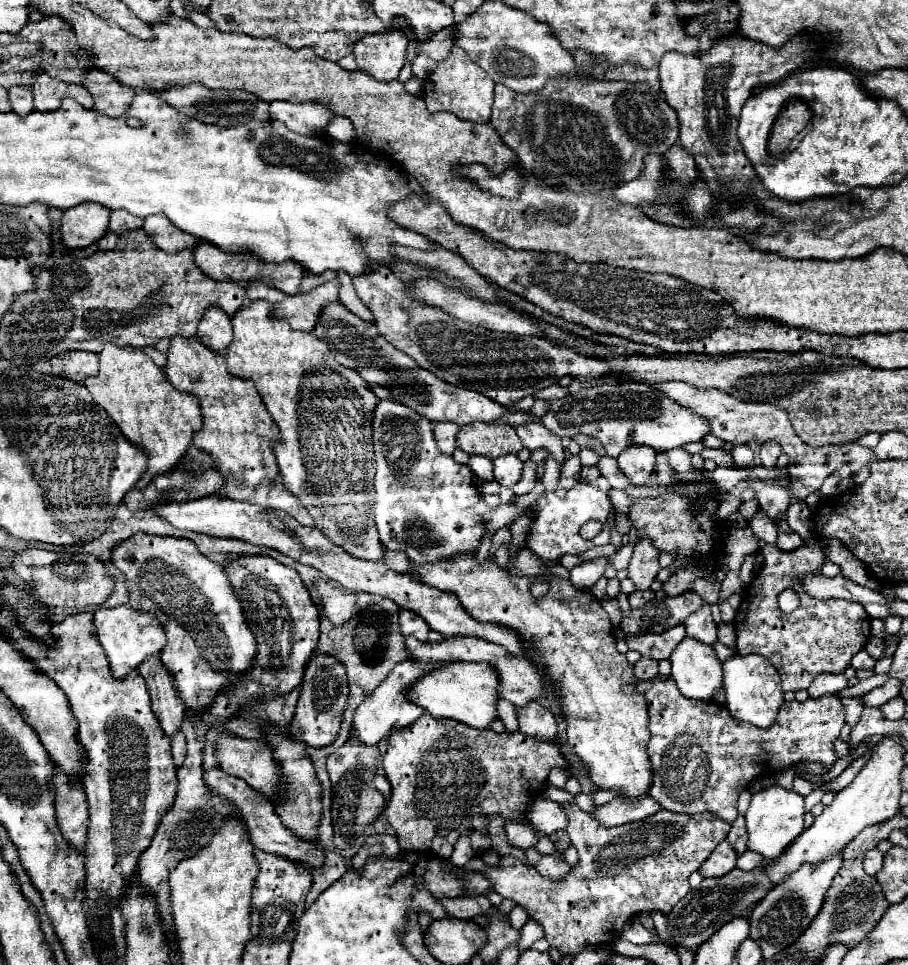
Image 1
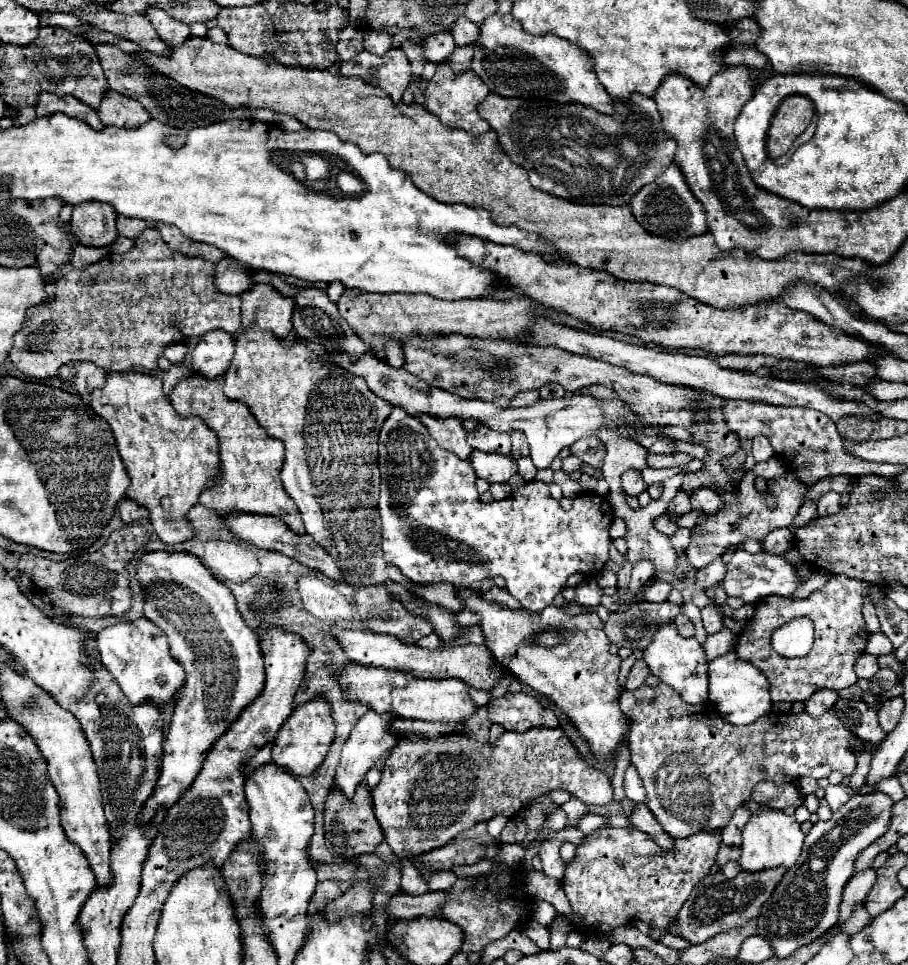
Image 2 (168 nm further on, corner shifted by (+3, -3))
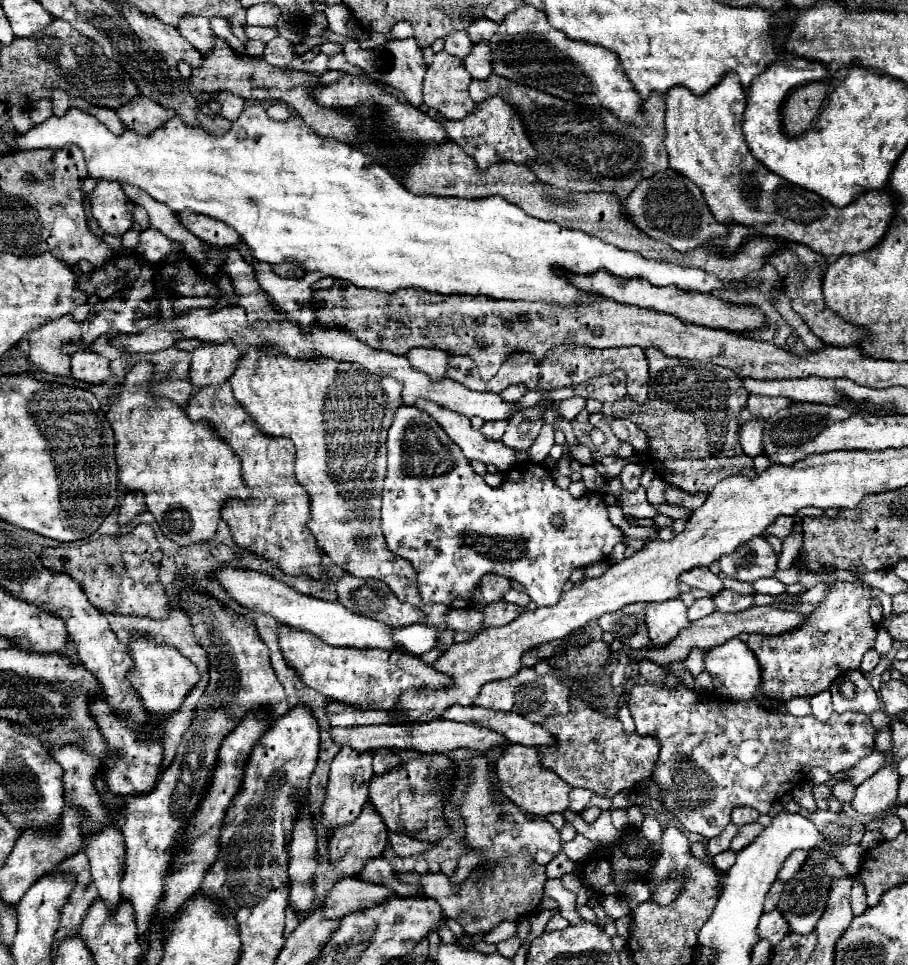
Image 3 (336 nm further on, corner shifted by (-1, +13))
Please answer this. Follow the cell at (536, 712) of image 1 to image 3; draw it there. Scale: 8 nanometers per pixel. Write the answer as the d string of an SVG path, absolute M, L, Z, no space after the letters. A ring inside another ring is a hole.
M522 668L516 676L506 678L506 680L498 680L498 682L488 682L484 684L480 696L476 698L476 706L482 708L490 708L490 710L504 710L504 712L516 712L520 716L524 716L530 722L540 724L546 716L550 714L564 714L568 712L570 704L570 690L562 684L562 680L558 676L538 676L532 668Z

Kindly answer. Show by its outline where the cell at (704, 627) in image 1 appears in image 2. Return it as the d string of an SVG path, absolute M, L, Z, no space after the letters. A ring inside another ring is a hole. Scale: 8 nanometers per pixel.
M706 606L702 610L702 624L704 624L708 634L716 634L716 632L720 632L724 628L724 618L722 616L724 614L716 606Z

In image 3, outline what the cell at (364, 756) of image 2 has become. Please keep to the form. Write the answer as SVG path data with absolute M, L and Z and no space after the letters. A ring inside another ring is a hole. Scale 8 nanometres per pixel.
M344 744L342 750L332 760L328 794L326 794L326 802L322 806L322 818L324 818L326 828L336 828L338 824L348 824L360 814L364 802L368 800L368 782L374 776L372 756L374 756L374 750L362 750L360 752L360 750L350 748L348 744Z

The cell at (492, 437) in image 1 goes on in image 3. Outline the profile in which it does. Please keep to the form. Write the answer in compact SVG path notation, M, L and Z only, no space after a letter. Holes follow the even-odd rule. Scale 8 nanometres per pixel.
M488 420L488 422L484 422L484 426L480 428L480 432L486 436L486 438L490 438L490 440L500 440L502 438L502 434L506 432L506 426L508 426L508 422L506 420Z

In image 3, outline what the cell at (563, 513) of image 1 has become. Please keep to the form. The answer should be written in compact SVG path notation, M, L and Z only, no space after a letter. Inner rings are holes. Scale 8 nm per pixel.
M402 404L396 410L394 420L392 420L392 426L388 430L386 446L388 446L388 472L386 472L384 490L382 490L382 532L384 532L384 538L386 538L386 544L388 544L390 552L394 552L394 554L398 554L398 556L402 556L402 558L406 558L406 560L412 562L412 566L414 566L414 570L418 574L420 594L428 602L444 602L444 604L448 604L452 608L466 608L470 604L472 590L480 582L480 578L486 572L494 572L494 574L500 574L504 578L512 578L512 580L520 582L522 588L524 588L524 592L532 598L532 602L536 606L552 606L560 598L562 588L564 588L566 580L570 578L572 570L586 568L586 566L590 566L594 562L600 562L600 560L608 560L612 548L622 540L622 530L616 528L610 522L610 518L608 518L608 506L606 506L604 494L600 494L600 492L586 492L584 496L574 498L574 496L568 494L568 490L562 490L562 488L558 488L554 484L552 474L550 474L550 470L546 466L542 468L536 462L522 462L522 464L526 464L524 468L510 470L504 476L504 482L498 488L490 488L484 482L484 478L472 470L468 458L464 458L464 454L460 452L460 448L456 448L456 444L452 444L452 440L448 440L448 434L440 428L440 424L436 424L436 420L432 420L432 416L428 416L428 412L424 412L424 410L416 408L416 406ZM554 514L560 514L562 516L562 520L564 520L562 526L554 526L552 524Z

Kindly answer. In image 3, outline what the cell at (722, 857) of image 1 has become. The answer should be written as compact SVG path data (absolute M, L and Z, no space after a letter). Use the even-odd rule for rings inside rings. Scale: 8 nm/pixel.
M752 822L752 824L740 826L740 828L738 828L738 834L732 838L730 850L734 850L734 852L742 850L748 842L752 842L752 840L756 838L756 832L760 832L760 828L762 828L762 824L758 824L758 822Z

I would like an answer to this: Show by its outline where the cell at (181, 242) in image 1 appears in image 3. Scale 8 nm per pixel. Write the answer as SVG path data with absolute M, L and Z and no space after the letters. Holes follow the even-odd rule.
M184 210L178 214L178 220L200 240L204 240L210 246L236 246L240 242L240 234L234 232L234 228L226 226L220 220L194 214L190 210Z

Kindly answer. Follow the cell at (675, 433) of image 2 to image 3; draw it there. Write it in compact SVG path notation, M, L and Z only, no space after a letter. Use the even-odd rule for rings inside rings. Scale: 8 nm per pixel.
M574 396L574 398L568 398L568 400L562 400L562 402L554 402L556 408L560 410L560 414L566 418L566 420L574 420L576 414L584 408L584 398L582 396Z

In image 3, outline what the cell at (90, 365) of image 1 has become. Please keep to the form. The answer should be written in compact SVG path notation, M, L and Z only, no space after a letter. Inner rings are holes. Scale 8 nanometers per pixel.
M78 350L72 354L72 376L88 384L100 384L110 376L110 362L90 350Z

